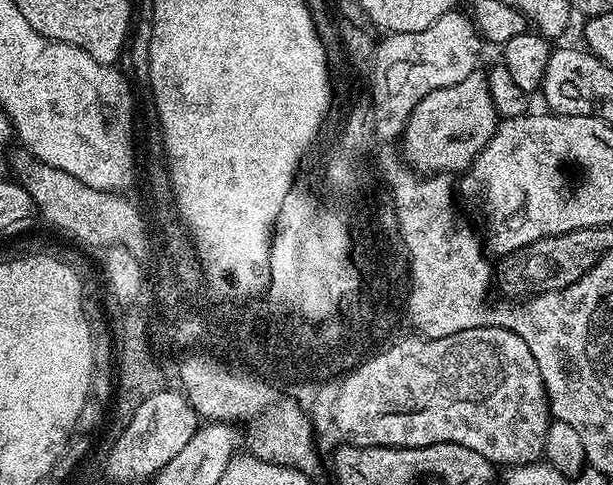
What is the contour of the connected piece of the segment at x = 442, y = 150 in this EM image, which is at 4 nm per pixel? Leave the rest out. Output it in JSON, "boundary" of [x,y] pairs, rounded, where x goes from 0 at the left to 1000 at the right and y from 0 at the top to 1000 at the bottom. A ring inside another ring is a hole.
{"boundary":[[[777,142],[746,175],[706,184],[677,219],[657,262],[656,334],[684,357],[737,357],[767,346],[804,282],[809,260],[811,231],[796,157]]]}

